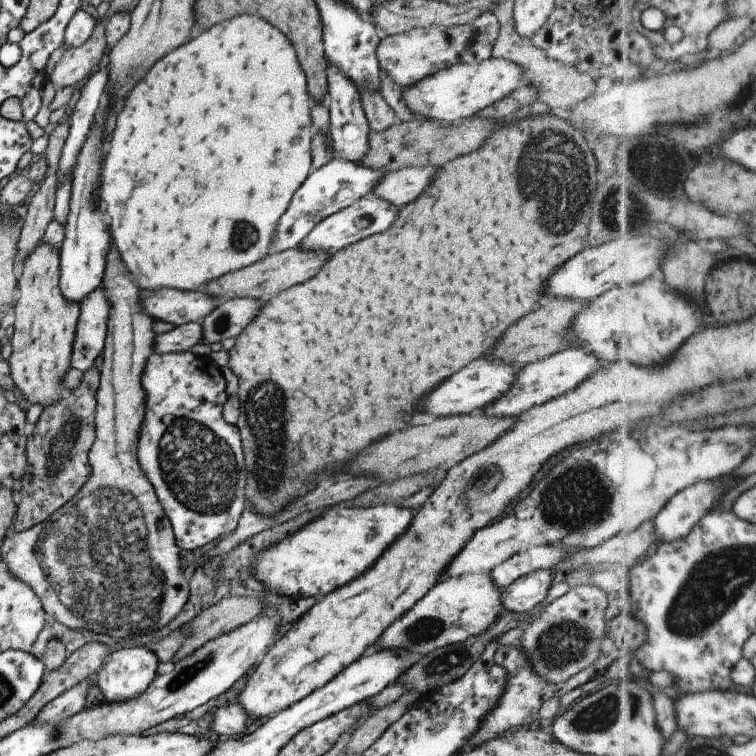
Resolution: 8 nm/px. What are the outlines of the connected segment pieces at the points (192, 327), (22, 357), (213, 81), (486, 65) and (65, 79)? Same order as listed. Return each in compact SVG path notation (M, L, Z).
M200 321L182 324L170 332L158 335L158 338L154 340L154 353L186 352L198 345L202 345L202 324Z
M41 240L18 269L20 298L14 306L16 320L8 362L12 382L20 394L30 404L40 404L44 408L64 397L62 380L72 368L72 346L81 310L81 304L68 302L62 296L59 278L59 251Z
M256 14L234 16L232 20L212 26L198 38L160 58L154 68L135 84L124 100L122 110L118 112L116 128L106 147L99 198L106 210L113 244L118 248L126 269L135 276L140 290L201 290L208 282L260 262L270 254L278 220L284 216L293 195L312 172L311 144L315 132L311 118L312 105L296 50L278 28Z
M491 57L474 64L456 64L444 68L410 88L400 88L399 97L406 102L414 117L430 118L444 124L459 123L474 117L479 111L512 94L524 85L522 68L514 62Z
M106 18L101 24L96 24L92 36L80 48L66 48L60 60L54 66L54 72L48 79L54 88L74 88L84 83L96 68L107 48L105 36Z

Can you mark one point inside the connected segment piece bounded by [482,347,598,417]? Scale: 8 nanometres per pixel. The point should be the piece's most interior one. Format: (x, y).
(536, 383)

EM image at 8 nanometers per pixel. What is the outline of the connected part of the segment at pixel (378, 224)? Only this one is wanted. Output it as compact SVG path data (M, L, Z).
M370 194L316 224L314 230L304 238L298 248L306 251L324 250L332 255L334 252L358 242L360 238L366 238L366 236L386 230L394 222L396 214L398 214L398 210L390 202L378 198L376 194Z

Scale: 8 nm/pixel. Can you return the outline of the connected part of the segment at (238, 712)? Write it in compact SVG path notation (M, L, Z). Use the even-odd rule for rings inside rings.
M238 703L226 704L214 712L212 732L220 737L244 736L253 728L244 708Z

